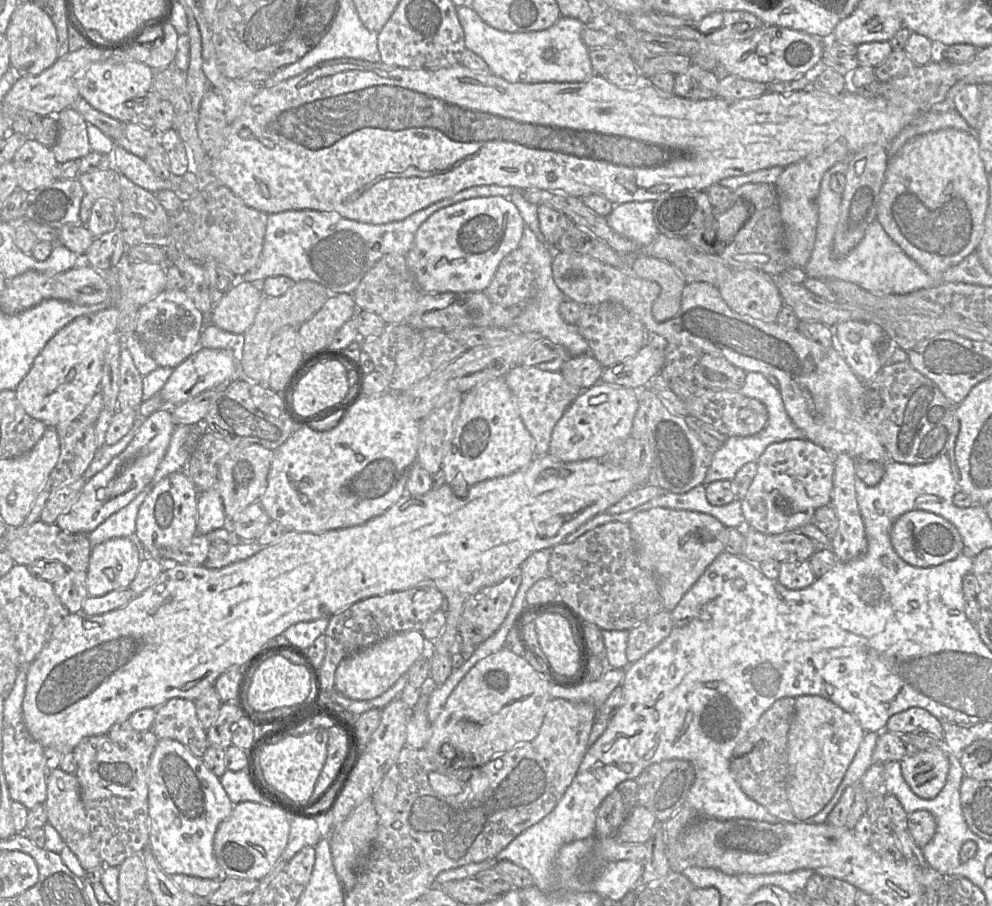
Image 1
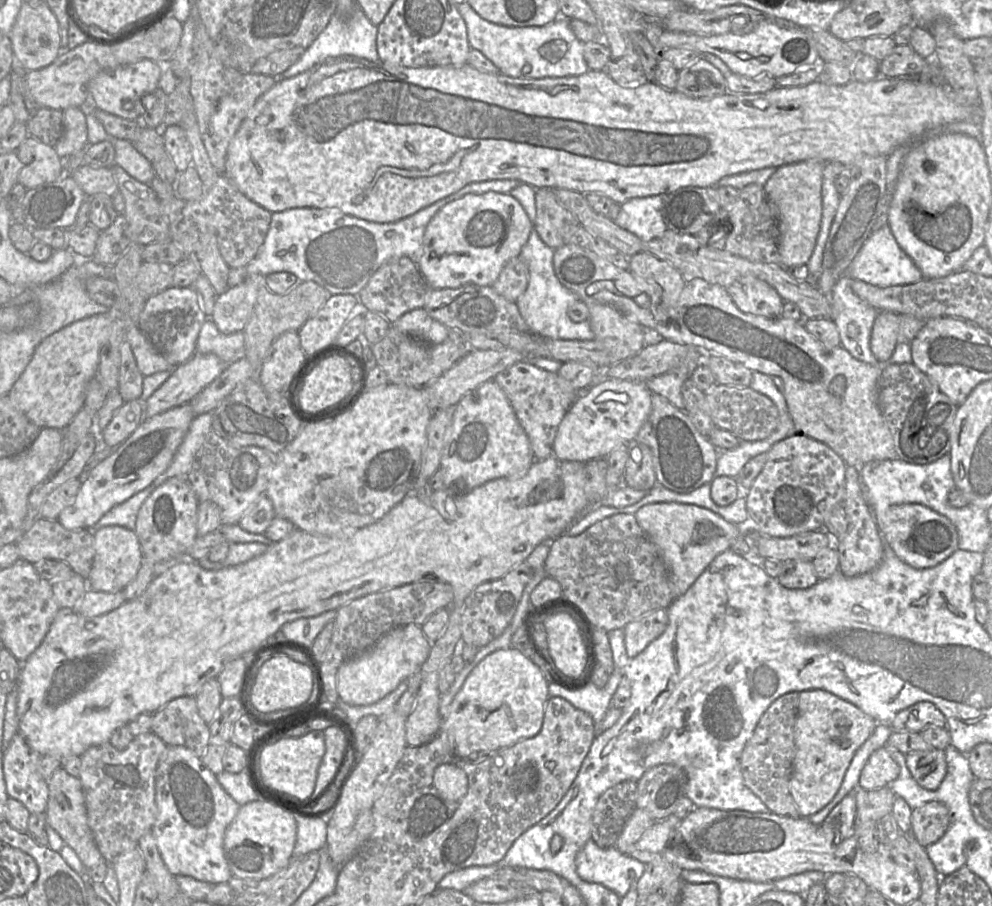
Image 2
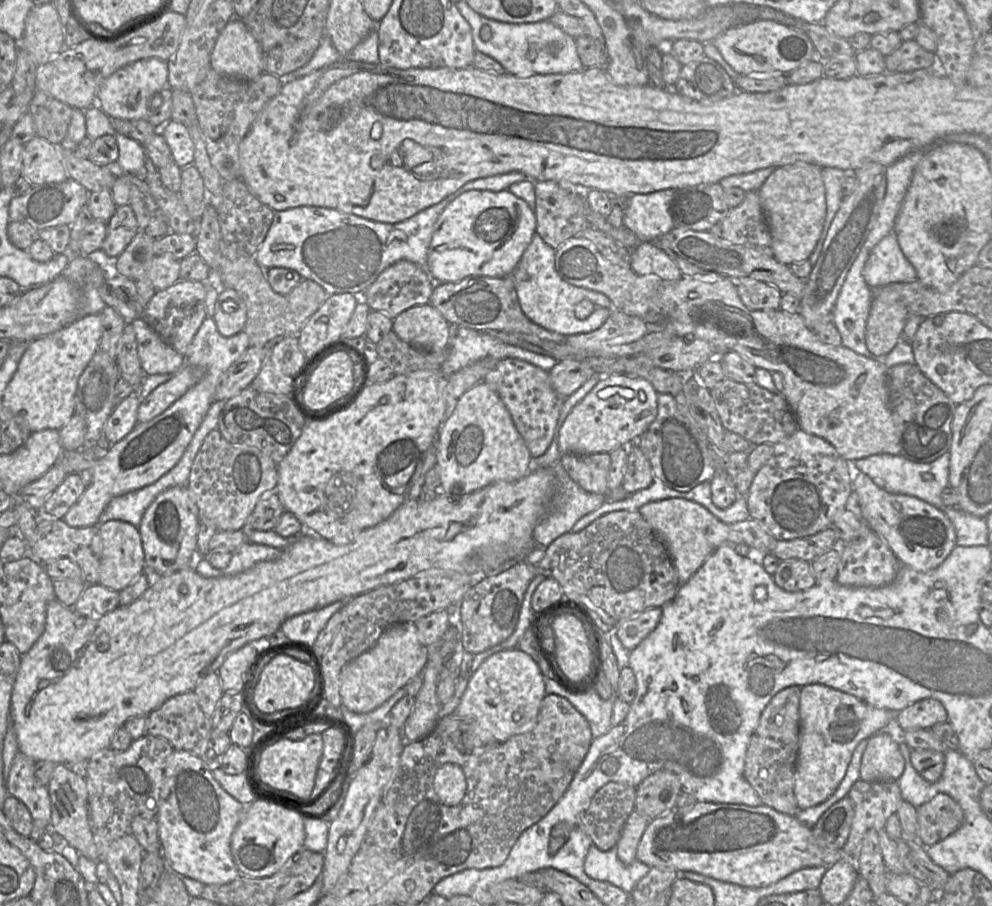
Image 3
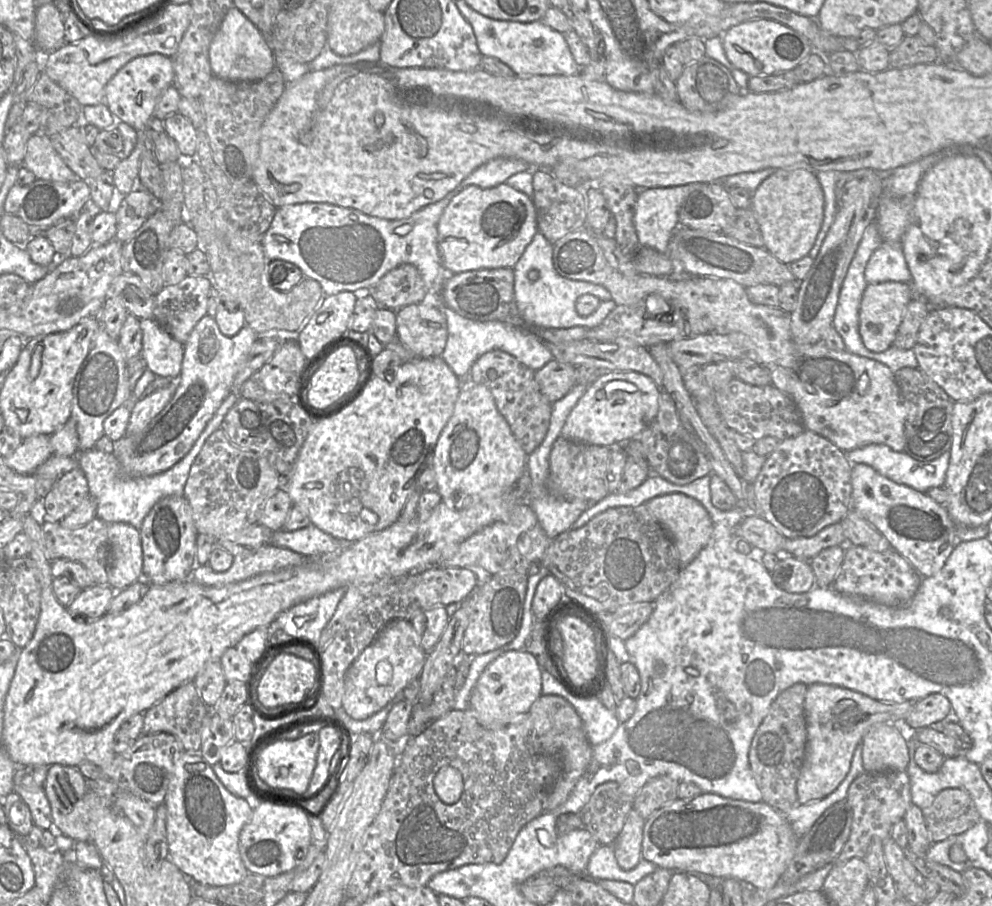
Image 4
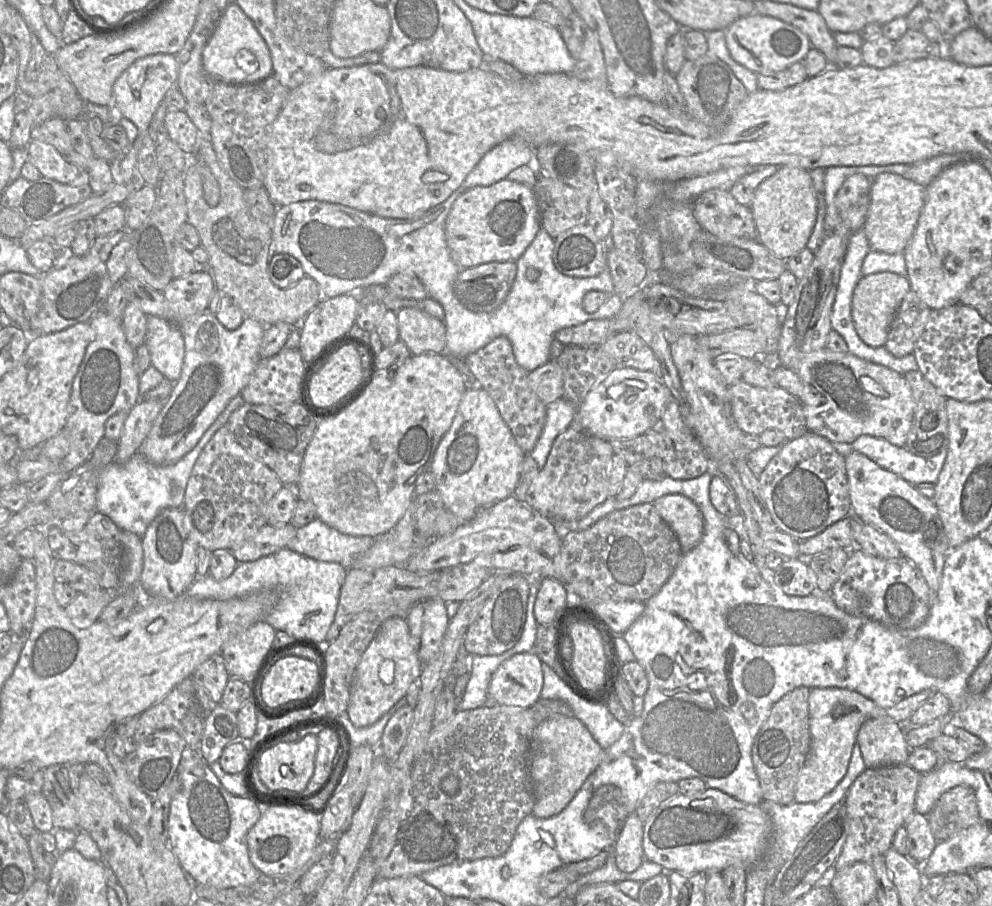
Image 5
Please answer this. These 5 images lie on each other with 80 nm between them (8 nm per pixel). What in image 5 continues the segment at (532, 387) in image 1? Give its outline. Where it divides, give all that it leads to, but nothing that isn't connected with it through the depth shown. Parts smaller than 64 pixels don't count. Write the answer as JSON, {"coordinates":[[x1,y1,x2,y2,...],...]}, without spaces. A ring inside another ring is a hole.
{"coordinates":[[499,336,463,360,474,376,477,386,486,390,494,400,516,443,524,453,530,453,543,431,547,405,530,387,529,372,516,362,510,341]]}

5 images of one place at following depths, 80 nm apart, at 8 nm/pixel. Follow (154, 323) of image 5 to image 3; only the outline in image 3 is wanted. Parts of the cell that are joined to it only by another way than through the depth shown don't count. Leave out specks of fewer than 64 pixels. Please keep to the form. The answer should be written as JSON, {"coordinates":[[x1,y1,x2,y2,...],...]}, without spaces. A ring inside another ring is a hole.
{"coordinates":[[143,320,131,322,137,341,138,356,146,376,173,375,185,364,185,357,167,345]]}

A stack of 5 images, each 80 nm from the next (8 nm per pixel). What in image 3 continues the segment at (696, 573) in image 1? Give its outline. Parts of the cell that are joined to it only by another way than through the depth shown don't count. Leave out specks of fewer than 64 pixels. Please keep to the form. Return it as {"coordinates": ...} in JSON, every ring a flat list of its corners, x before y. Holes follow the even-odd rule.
{"coordinates":[[685,498,651,501,641,506,638,511,664,542,677,570,679,586,685,584,712,552,723,544,745,543,750,548,771,553,777,542,758,520,748,518,725,524,701,504]]}

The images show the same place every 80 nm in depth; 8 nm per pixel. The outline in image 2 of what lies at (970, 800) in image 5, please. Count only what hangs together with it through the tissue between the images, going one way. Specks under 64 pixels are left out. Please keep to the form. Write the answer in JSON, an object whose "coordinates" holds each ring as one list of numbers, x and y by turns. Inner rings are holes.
{"coordinates":[[931,801,912,811,911,834,923,847,940,840,951,823,951,814,947,806]]}

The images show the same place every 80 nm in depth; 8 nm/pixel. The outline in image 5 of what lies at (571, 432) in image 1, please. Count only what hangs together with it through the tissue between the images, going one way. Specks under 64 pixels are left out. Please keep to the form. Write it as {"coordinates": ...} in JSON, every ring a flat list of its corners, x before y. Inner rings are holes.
{"coordinates":[[616,367,588,392,572,425,607,441,637,437,659,422,670,397,667,387,652,372]]}

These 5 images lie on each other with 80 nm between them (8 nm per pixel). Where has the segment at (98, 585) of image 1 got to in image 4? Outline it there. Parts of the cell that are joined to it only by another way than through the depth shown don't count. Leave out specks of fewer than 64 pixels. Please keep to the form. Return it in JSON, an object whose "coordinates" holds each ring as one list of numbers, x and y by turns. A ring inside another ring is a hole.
{"coordinates":[[123,522,108,526,108,585,123,590,143,579,143,551,140,530]]}

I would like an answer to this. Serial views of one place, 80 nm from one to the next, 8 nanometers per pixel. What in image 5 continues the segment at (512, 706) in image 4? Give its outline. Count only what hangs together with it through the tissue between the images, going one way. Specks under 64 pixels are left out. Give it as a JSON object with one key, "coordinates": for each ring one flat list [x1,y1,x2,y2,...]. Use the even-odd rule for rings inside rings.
{"coordinates":[[534,652,515,654,502,662,493,673,488,687,488,702,484,706,531,707,541,698,543,683,542,661,537,654]]}

